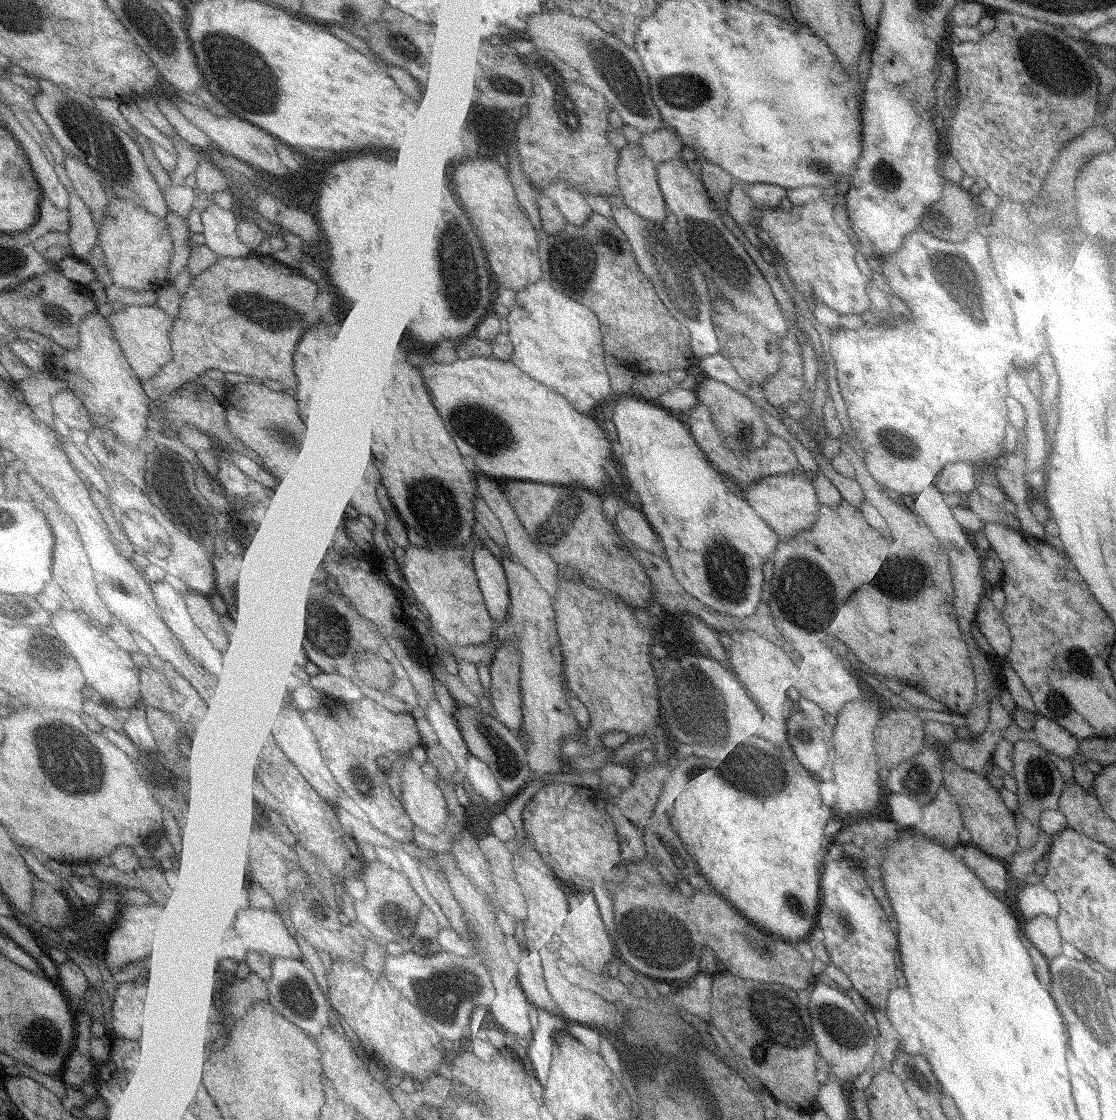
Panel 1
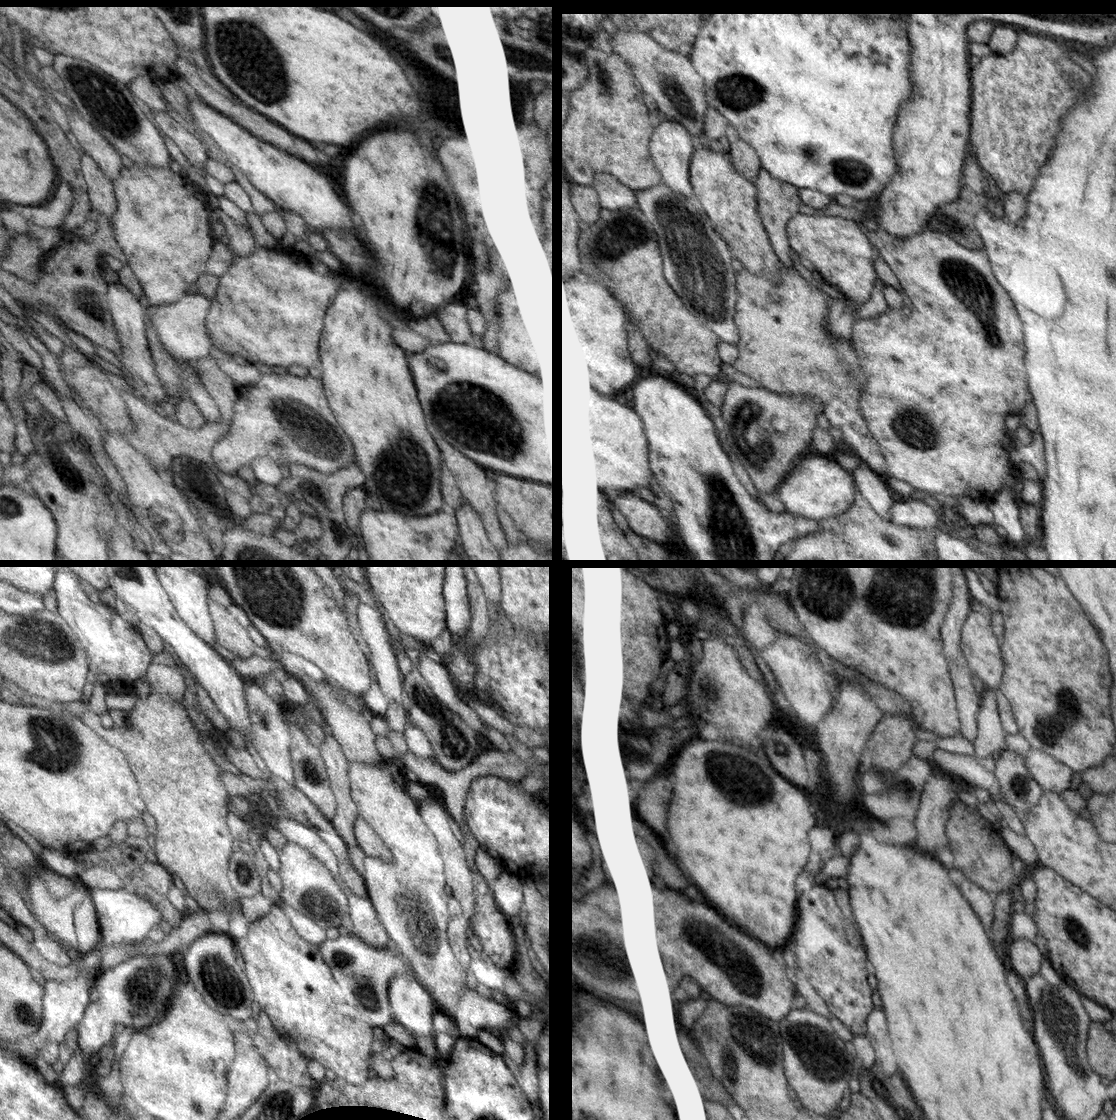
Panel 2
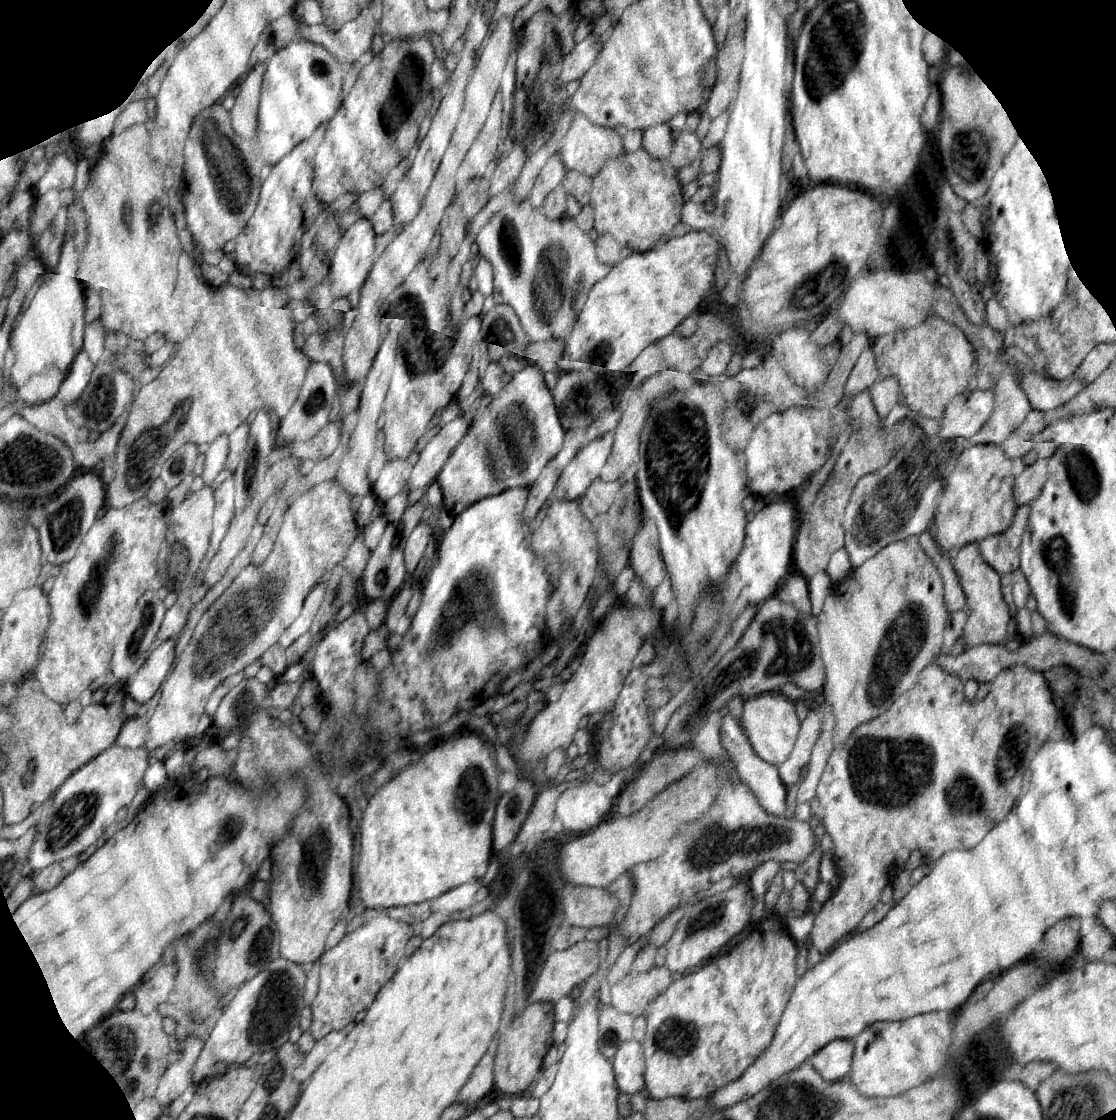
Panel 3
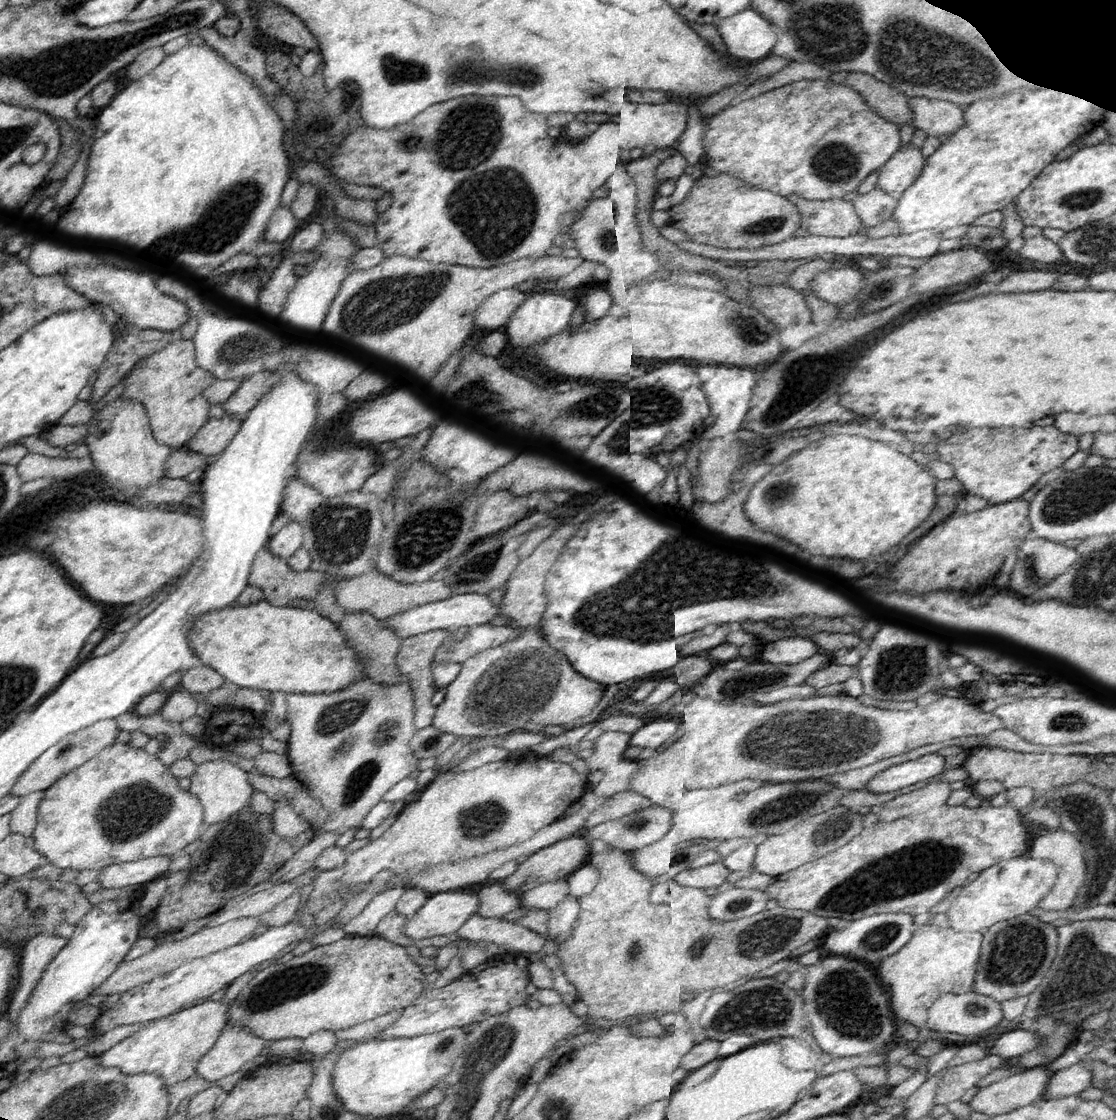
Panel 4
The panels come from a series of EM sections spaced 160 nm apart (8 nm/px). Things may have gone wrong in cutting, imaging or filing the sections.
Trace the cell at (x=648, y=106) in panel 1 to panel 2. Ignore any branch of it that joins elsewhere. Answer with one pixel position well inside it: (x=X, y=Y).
(x=669, y=77)

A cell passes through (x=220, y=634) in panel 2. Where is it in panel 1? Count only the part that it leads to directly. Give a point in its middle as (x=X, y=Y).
(x=206, y=617)

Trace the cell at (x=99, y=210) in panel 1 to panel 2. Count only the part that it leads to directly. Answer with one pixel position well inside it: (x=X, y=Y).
(x=92, y=141)

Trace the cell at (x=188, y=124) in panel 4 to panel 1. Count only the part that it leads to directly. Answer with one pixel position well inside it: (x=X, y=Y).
(x=767, y=101)

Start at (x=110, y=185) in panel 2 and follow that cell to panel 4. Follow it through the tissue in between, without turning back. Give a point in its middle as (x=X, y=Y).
(x=12, y=856)

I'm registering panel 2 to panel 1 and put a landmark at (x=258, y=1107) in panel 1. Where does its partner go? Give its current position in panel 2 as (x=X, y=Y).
(x=173, y=1080)

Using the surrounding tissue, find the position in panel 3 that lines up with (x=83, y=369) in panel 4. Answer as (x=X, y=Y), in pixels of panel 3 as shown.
(x=1002, y=319)

